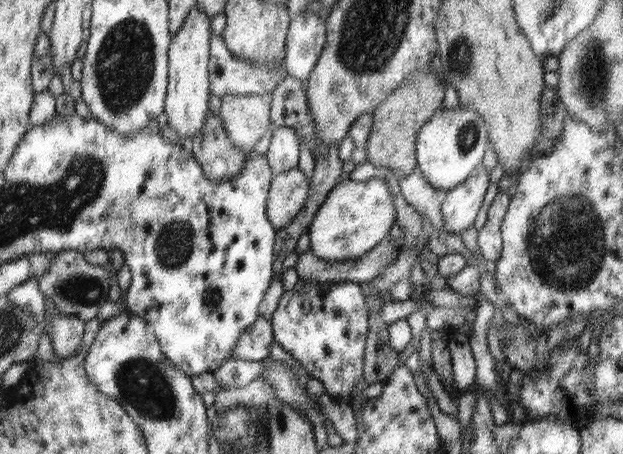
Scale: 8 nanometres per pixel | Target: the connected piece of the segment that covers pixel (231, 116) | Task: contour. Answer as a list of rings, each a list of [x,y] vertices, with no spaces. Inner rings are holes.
[[[227,95],[222,98],[220,116],[233,140],[241,150],[254,151],[265,132],[272,125],[270,95]]]

